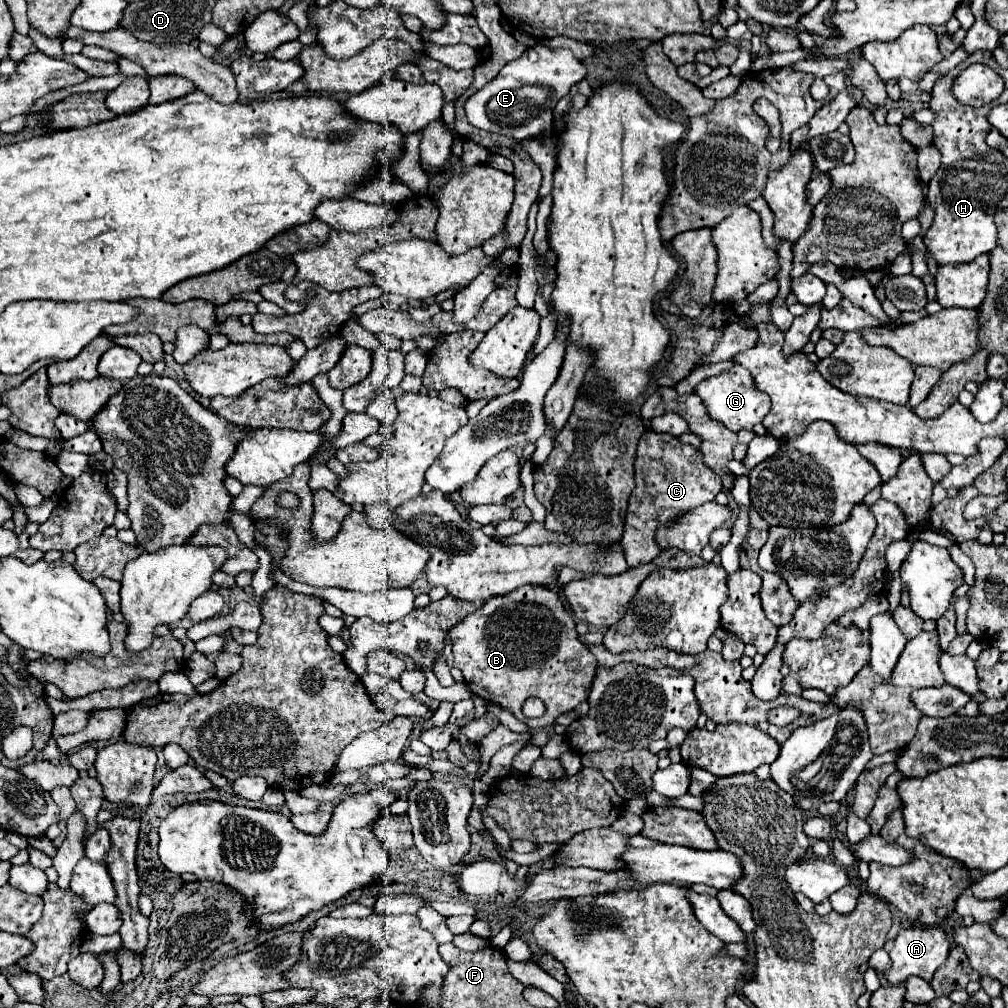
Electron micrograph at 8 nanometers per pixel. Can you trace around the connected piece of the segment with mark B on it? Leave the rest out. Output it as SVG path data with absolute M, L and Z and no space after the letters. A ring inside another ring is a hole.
M521 586L513 590L513 594L489 598L483 608L469 614L461 624L453 626L449 630L449 638L453 644L455 668L463 672L467 688L475 696L509 710L517 720L533 728L551 726L557 716L571 712L575 706L587 700L597 670L597 660L581 644L579 634L575 630L575 622L563 608L559 594L543 586ZM527 698L539 698L545 704L545 712L541 718L527 718L521 712L523 702Z

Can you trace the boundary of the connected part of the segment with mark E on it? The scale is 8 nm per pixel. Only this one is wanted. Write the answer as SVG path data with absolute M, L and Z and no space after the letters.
M537 44L527 48L521 58L501 68L501 72L489 84L475 92L465 102L465 114L473 126L489 132L509 134L517 140L551 134L555 104L569 92L573 84L581 82L585 74L587 70L583 62L577 60L571 50Z

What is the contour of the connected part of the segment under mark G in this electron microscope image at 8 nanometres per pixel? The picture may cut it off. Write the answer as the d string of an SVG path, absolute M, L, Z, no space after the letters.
M733 366L733 368L725 370L725 372L721 372L719 376L705 378L703 382L699 382L693 388L693 392L703 400L709 418L721 422L731 432L739 432L741 428L751 430L755 424L761 424L761 420L765 418L765 414L771 408L769 396L759 392L753 386L753 378L751 378L751 374L743 366Z

